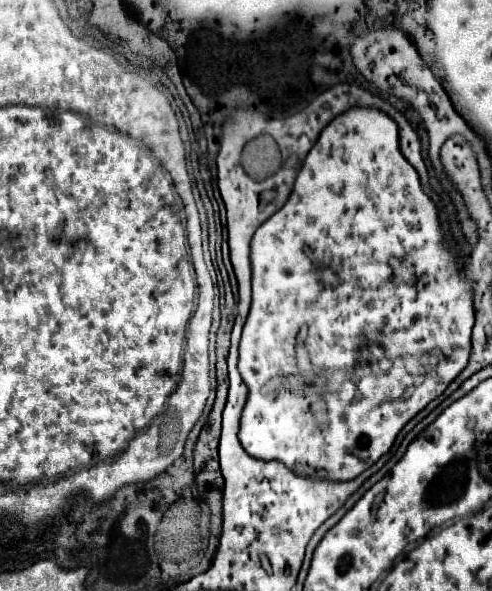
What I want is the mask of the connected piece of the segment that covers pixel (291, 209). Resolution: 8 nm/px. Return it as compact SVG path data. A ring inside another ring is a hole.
M358 105L350 107L340 117L334 117L324 127L316 145L306 155L304 165L296 177L294 189L292 189L288 201L284 203L284 207L280 211L276 211L268 221L264 221L256 229L256 233L252 237L252 245L250 245L250 261L252 302L246 325L242 329L240 347L238 347L240 349L238 371L242 375L242 381L248 387L248 401L242 409L240 429L238 429L240 445L254 459L282 461L292 473L302 475L306 479L316 479L316 481L318 479L320 481L356 479L362 471L366 471L370 465L374 465L384 453L388 453L388 449L392 447L392 443L396 439L396 433L400 433L400 429L416 413L420 413L432 399L440 397L444 393L444 389L464 371L464 367L468 365L468 359L470 359L470 351L472 351L470 335L472 335L472 327L474 327L474 319L476 319L472 283L466 279L466 275L462 271L458 271L456 257L452 255L450 247L444 241L436 203L426 195L426 191L420 185L420 177L418 177L416 169L406 161L406 157L400 151L396 121L376 107L358 107ZM306 245L312 249L312 255L316 261L326 261L326 269L330 269L338 275L338 279L340 279L338 287L320 285L320 275L304 253ZM390 259L408 261L410 265L414 265L420 279L414 279L412 285L396 283ZM288 295L292 295L294 299L288 301ZM304 323L308 325L306 339L304 339ZM406 353L414 355L414 359L418 359L418 369L406 367L406 363L404 363Z

